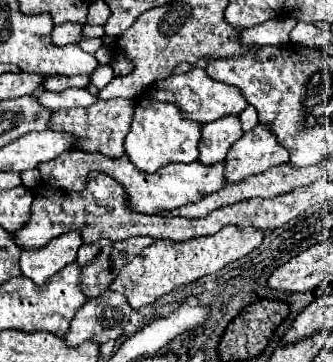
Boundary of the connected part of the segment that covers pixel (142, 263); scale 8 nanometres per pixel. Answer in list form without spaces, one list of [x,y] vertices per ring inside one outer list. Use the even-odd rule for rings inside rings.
[[[228,225],[226,229],[220,229],[218,233],[210,237],[196,237],[194,241],[156,241],[142,249],[138,257],[134,257],[130,263],[122,267],[110,289],[120,291],[128,297],[128,303],[134,305],[132,309],[140,309],[146,303],[152,303],[164,293],[170,293],[172,289],[192,283],[204,275],[216,273],[224,265],[248,255],[254,247],[258,247],[264,239],[264,233],[260,229],[236,229]]]

